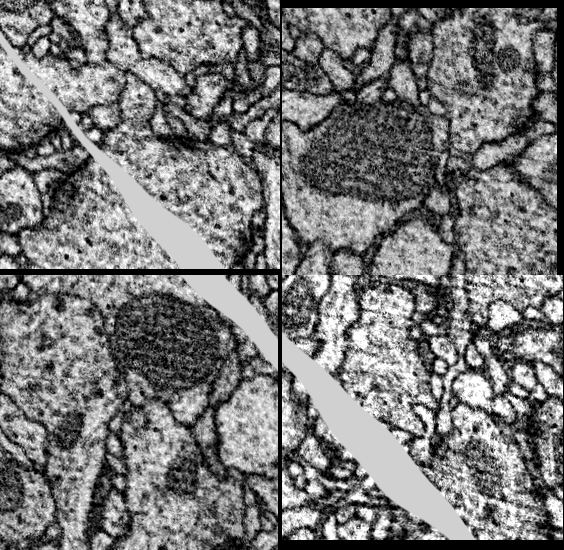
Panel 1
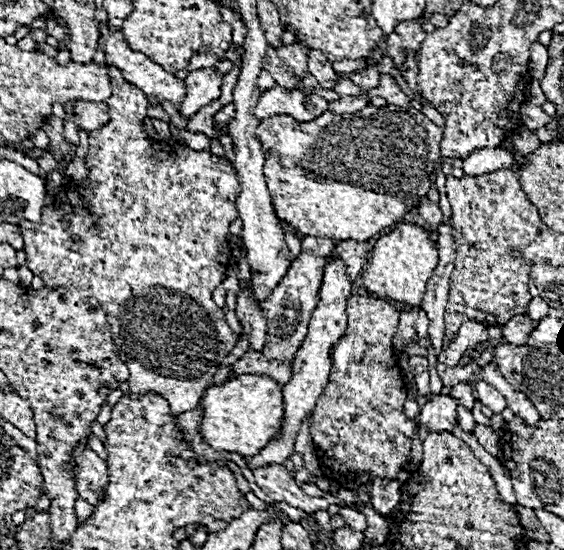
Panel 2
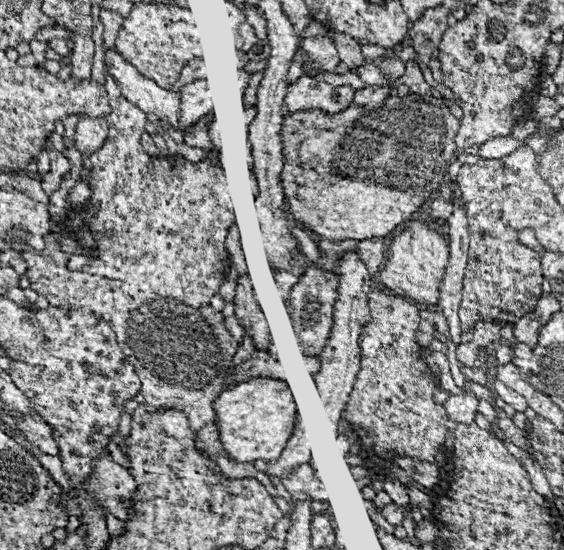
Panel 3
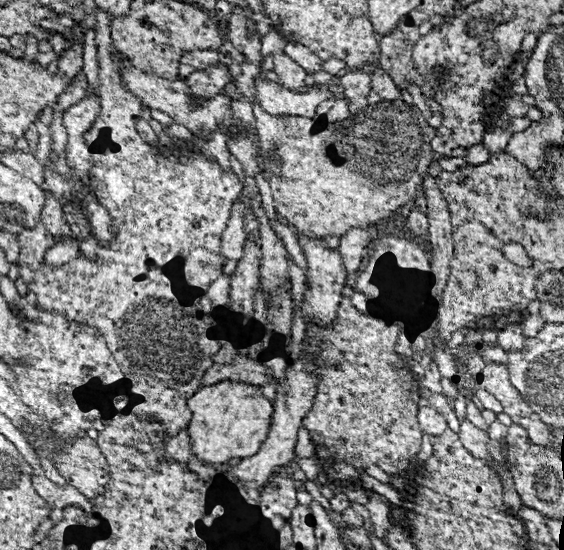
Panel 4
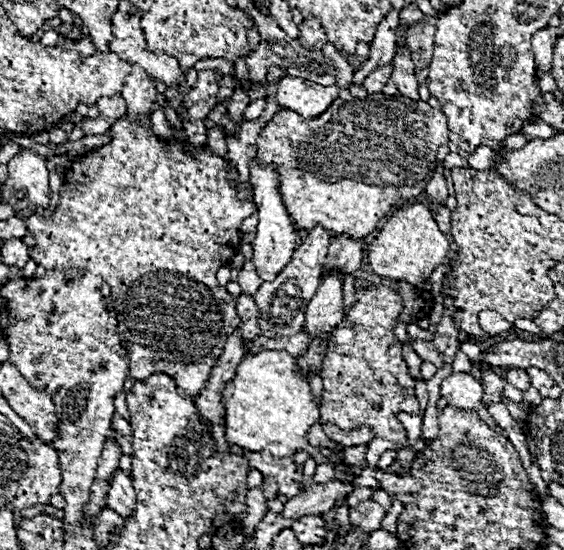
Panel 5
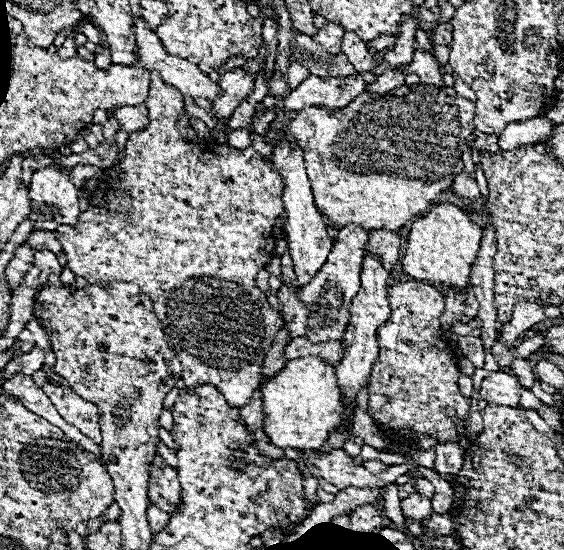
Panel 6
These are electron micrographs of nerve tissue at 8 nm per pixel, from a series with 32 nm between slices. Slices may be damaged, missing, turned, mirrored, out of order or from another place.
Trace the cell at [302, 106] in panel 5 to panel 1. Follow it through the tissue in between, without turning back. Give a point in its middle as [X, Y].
[307, 111]

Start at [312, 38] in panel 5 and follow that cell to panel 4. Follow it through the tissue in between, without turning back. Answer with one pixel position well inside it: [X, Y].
[291, 74]

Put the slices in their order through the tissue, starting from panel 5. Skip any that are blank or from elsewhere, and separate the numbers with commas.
5, 1, 6, 2, 3, 4

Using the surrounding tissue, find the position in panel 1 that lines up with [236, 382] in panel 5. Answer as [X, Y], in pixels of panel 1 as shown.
[232, 406]

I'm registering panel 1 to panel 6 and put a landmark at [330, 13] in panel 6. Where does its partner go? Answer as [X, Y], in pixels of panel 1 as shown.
[308, 26]

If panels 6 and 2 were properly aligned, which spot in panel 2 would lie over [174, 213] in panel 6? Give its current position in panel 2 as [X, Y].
[131, 215]

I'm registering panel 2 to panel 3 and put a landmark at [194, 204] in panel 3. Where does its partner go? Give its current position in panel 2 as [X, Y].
[194, 192]

